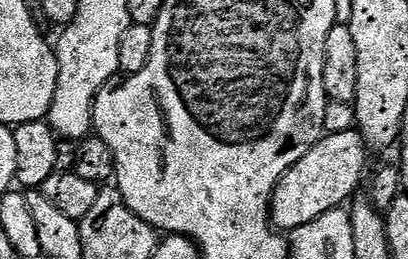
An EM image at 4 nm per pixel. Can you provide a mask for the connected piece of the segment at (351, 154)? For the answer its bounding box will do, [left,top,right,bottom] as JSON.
[270,129,371,232]

